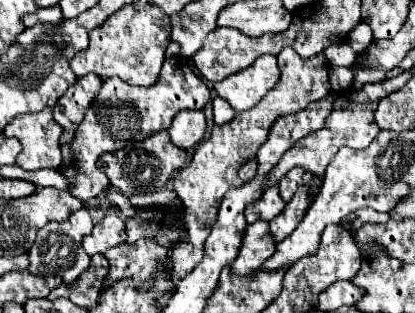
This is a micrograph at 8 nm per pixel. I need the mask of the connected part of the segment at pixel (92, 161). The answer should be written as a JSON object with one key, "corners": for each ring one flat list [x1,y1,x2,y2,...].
{"corners":[[168,58,162,64,162,72,154,86,130,86,120,78,108,78,102,82,100,92,92,100,92,106,86,110,80,128,76,130,72,142,62,148,64,162,60,164,58,172,68,178,68,192,82,202,96,198,100,192,110,188,108,176,96,166,100,154,120,150,120,142,142,142,154,132,168,130,172,118,180,110,200,110,210,100,208,86,192,72,184,58]]}

